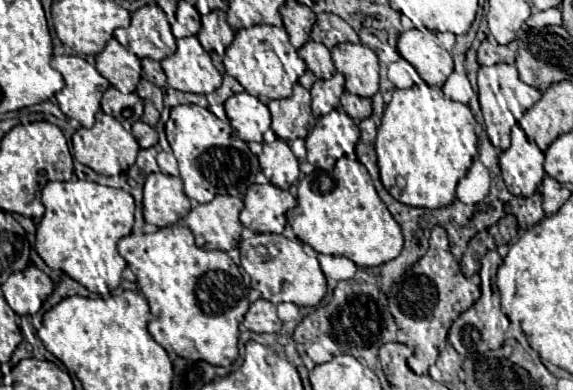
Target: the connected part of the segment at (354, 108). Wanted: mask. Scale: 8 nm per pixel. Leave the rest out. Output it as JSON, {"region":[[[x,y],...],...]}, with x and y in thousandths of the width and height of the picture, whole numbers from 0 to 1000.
{"region":[[[600,236],[593,262],[597,262],[597,277],[607,287],[607,297],[614,297],[614,308],[621,308],[621,313],[646,303],[646,292],[649,292],[649,256],[646,251],[632,251],[632,246]]]}

